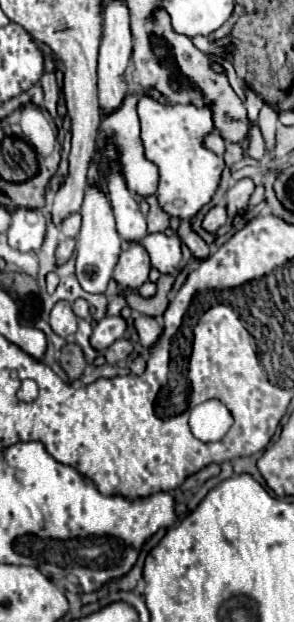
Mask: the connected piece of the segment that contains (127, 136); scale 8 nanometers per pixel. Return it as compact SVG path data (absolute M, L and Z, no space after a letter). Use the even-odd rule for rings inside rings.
M133 90L133 92L127 94L121 110L117 110L111 116L101 120L101 126L99 126L99 148L103 150L105 140L113 140L119 146L119 150L121 150L121 164L123 164L123 176L127 180L127 188L131 192L135 192L135 194L149 196L149 194L155 194L159 178L157 178L157 166L153 166L153 162L149 162L143 156L143 146L141 146L141 140L139 140L139 118L137 118L135 106L137 106L137 92Z

